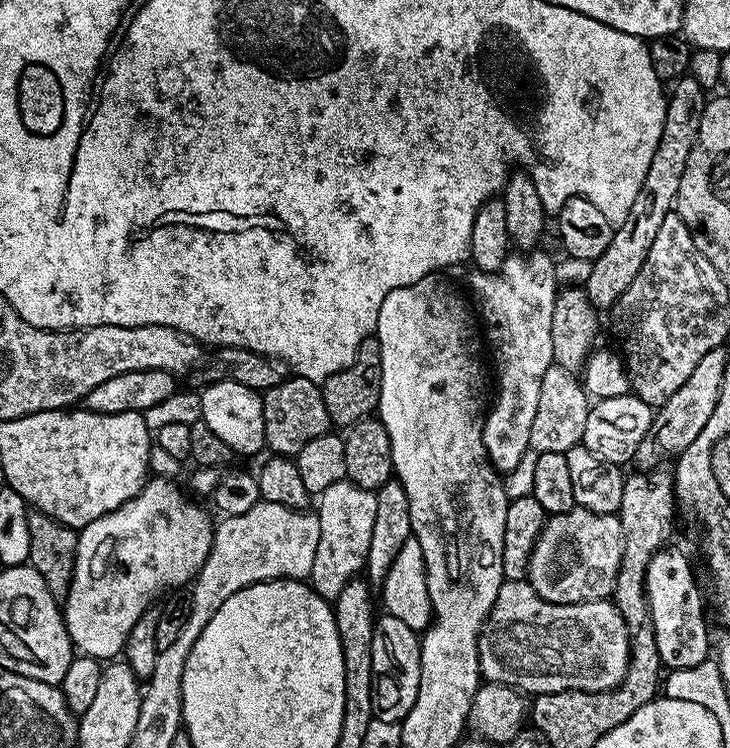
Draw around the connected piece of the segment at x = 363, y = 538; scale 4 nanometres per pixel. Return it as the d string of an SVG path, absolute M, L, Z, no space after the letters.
M347 478L334 482L334 486L319 493L318 500L320 508L315 509L315 514L320 519L320 533L310 587L324 600L332 602L338 594L342 594L342 586L346 586L346 582L357 579L365 571L364 563L370 550L370 533L374 530L378 502L375 492L366 490Z

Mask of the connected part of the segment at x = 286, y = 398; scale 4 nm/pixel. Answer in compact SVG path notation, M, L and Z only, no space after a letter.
M289 375L281 384L264 391L262 418L266 418L267 451L277 456L295 458L306 442L326 434L333 427L330 414L326 414L326 402L322 402L321 385L315 380Z

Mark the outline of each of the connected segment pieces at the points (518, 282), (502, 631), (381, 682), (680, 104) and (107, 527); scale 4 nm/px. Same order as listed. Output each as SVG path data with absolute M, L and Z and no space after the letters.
M541 250L527 254L509 255L499 274L473 271L472 288L480 299L480 312L484 315L482 328L488 331L488 344L492 347L492 360L496 363L496 401L491 401L484 417L484 445L493 468L507 474L522 462L530 450L530 426L534 424L534 413L538 410L538 394L542 390L542 374L553 367L554 342L550 338L550 322L554 322L554 302L558 291L556 264Z
M527 579L504 581L488 623L480 633L481 677L487 683L505 684L525 694L566 692L570 688L577 688L580 692L605 692L617 688L628 672L629 659L628 627L611 599L551 604L533 590Z
M387 614L376 622L372 643L372 714L387 724L394 724L410 714L414 698L418 698L420 681L420 640L406 622Z
M691 74L681 76L675 81L673 88L676 89L670 92L666 100L662 138L658 142L658 150L654 150L654 158L650 160L646 182L642 182L642 190L638 190L638 198L634 198L634 206L630 206L626 222L615 225L610 246L599 258L591 261L589 268L592 269L588 272L588 281L583 281L584 293L598 310L611 309L618 302L618 298L626 294L630 282L638 278L638 270L642 270L642 262L646 262L646 254L658 235L662 218L666 218L666 214L673 211L680 179L686 170L692 148L696 145L698 130L702 126L706 90Z
M149 479L130 502L79 529L74 574L70 590L62 601L64 625L77 653L93 656L101 662L119 657L130 630L134 630L134 622L142 618L147 608L153 607L156 592L163 588L179 589L176 588L179 584L187 585L199 574L200 565L206 562L212 549L214 520L184 500L178 485L170 480Z

